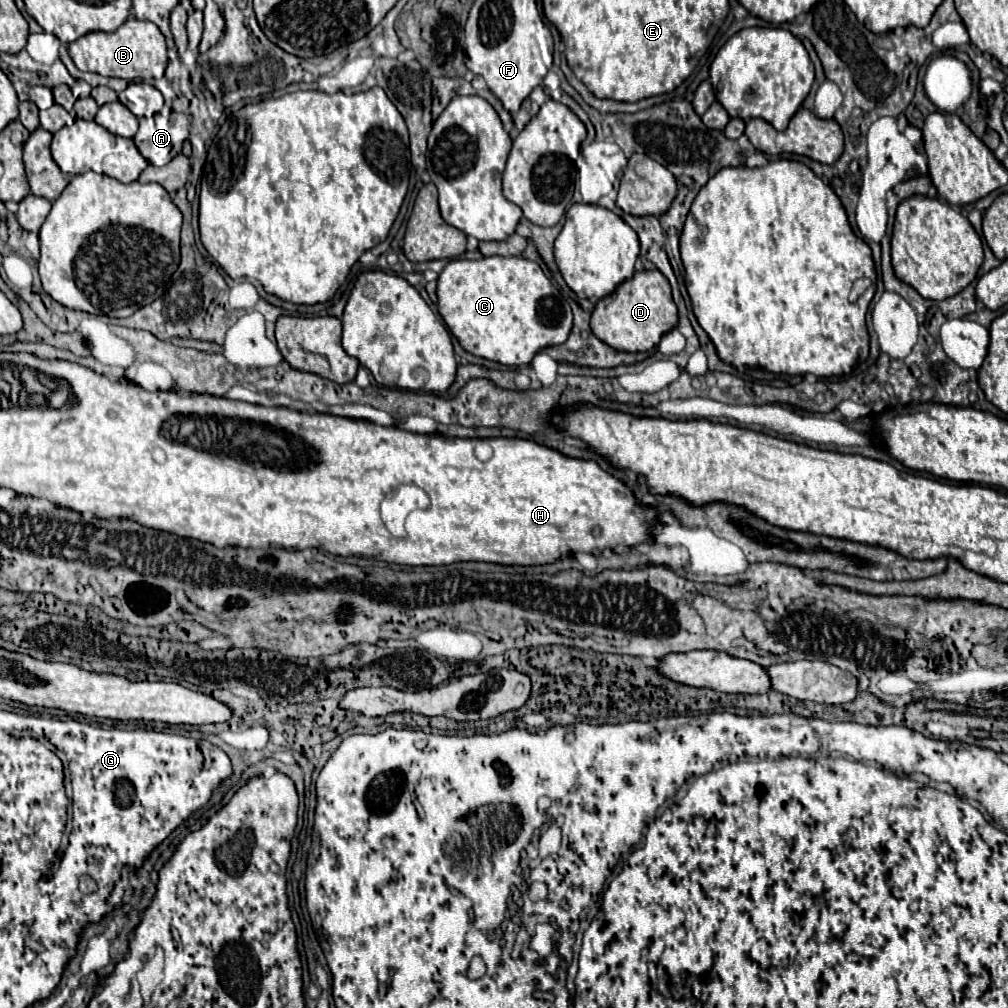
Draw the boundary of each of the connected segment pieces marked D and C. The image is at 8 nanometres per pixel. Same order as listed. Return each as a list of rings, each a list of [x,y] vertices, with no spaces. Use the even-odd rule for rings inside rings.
[[[659,270],[635,272],[629,280],[621,282],[609,296],[595,304],[591,314],[593,334],[615,350],[647,352],[653,350],[661,336],[677,324],[677,306],[671,298],[671,286]]]
[[[483,256],[479,260],[451,260],[437,278],[437,308],[451,334],[467,352],[505,366],[525,366],[541,348],[563,344],[563,340],[567,340],[571,332],[573,322],[569,304],[543,274],[541,266],[523,256]]]

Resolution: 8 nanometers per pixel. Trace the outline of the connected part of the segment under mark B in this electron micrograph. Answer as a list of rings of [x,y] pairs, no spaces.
[[[129,18],[113,34],[89,32],[69,44],[69,56],[81,72],[97,72],[101,76],[115,76],[125,80],[153,80],[165,72],[167,44],[165,36],[153,22]]]

